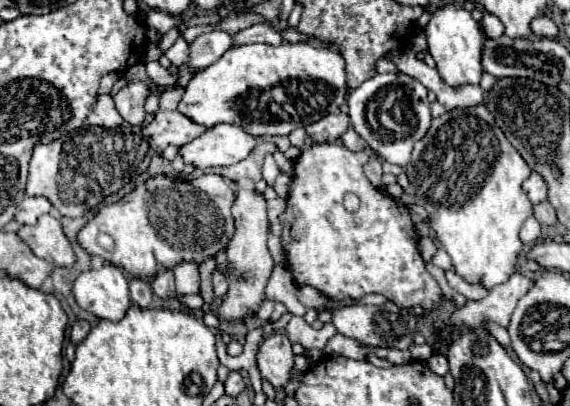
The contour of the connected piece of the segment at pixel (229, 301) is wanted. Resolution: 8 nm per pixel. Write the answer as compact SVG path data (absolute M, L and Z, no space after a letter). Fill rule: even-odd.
M238 187L236 199L232 205L232 217L234 217L234 237L228 241L228 263L230 263L230 273L226 275L230 281L230 289L226 297L220 303L220 319L246 319L250 311L258 311L262 297L264 297L264 287L266 281L272 273L272 257L266 247L268 235L270 235L270 225L266 217L266 199L256 191L256 189L246 189ZM234 273L240 273L246 277L246 281L236 281Z

